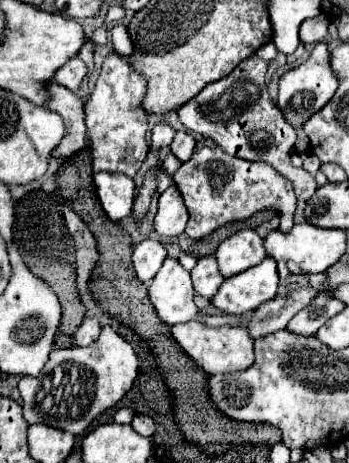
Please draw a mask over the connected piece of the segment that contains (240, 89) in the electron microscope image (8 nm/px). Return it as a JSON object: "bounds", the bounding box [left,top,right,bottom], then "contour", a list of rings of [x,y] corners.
{"bounds":[177,55,317,201],"contour":[[[251,55],[249,59],[243,59],[237,69],[225,79],[211,83],[207,89],[203,89],[203,93],[199,93],[199,97],[187,101],[187,105],[183,105],[183,109],[179,109],[177,113],[181,123],[191,133],[213,139],[225,153],[245,161],[269,163],[281,177],[293,183],[297,199],[307,201],[315,193],[317,185],[307,171],[293,169],[291,165],[295,129],[287,125],[287,121],[283,121],[283,115],[279,113],[277,105],[269,99],[265,71],[267,61]]]}

